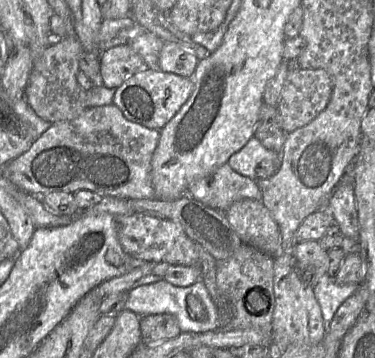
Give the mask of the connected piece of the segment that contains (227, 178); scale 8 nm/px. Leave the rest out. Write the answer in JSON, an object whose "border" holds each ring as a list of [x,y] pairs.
{"border":[[[228,163],[223,164],[210,176],[210,200],[208,206],[226,212],[234,202],[241,199],[261,200],[258,180],[234,171]]]}

